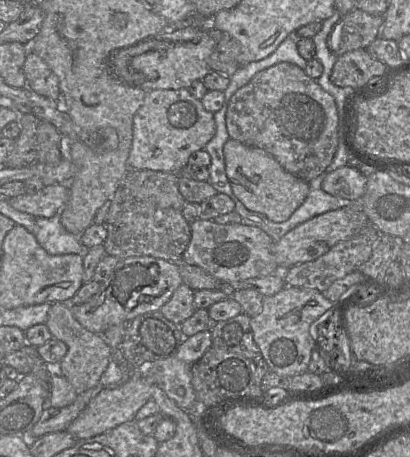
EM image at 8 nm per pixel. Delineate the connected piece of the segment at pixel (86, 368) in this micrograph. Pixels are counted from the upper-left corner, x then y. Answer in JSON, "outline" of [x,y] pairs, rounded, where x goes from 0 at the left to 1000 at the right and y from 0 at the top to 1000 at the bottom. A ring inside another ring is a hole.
{"outline":[[[154,661],[129,663],[110,705],[127,735],[163,755],[163,772],[139,799],[139,810],[176,840],[183,853],[200,860],[237,847],[249,818],[273,786],[273,768],[254,737],[202,716],[178,691],[171,672]]]}

